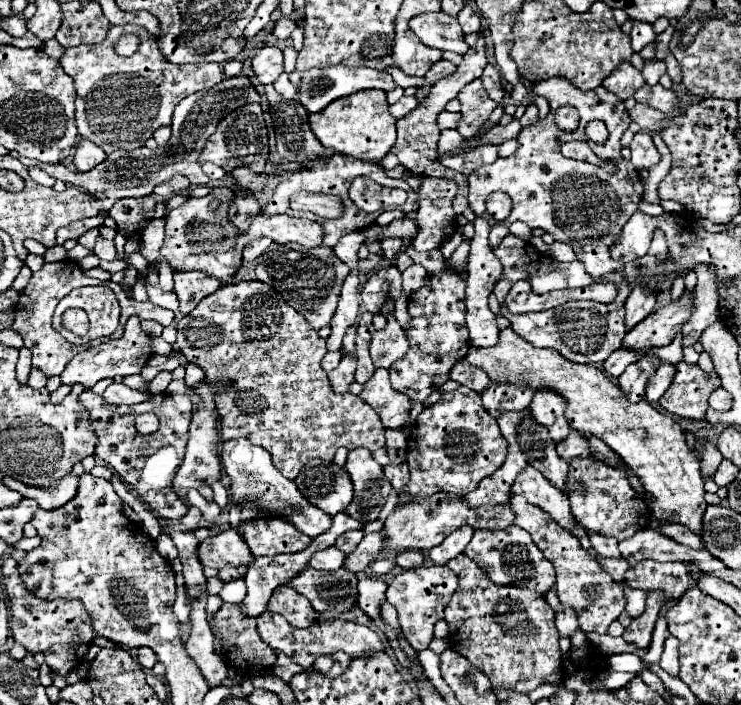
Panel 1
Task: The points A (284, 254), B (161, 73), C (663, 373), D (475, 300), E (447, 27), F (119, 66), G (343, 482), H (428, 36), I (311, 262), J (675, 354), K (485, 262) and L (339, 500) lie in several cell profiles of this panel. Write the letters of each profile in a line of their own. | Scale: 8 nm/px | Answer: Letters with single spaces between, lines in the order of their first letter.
A I
B F
C
D K
E H
G L
J

